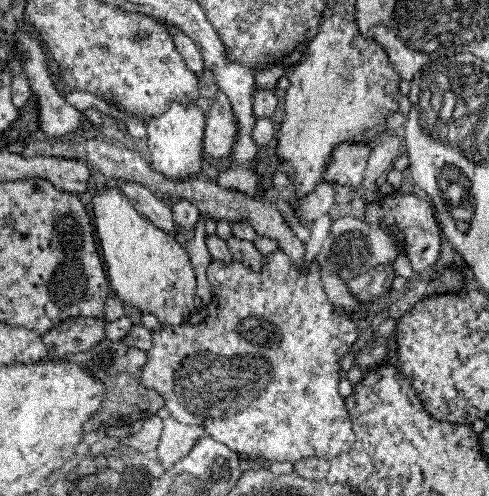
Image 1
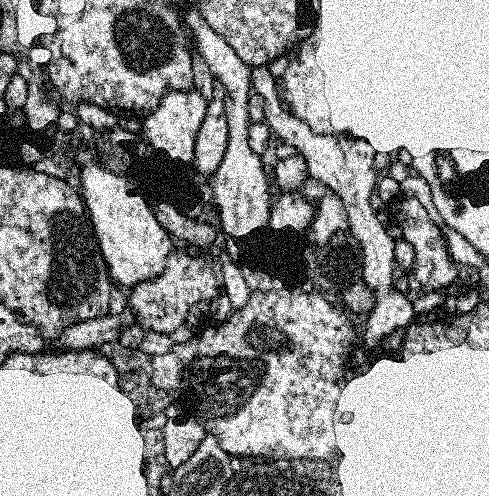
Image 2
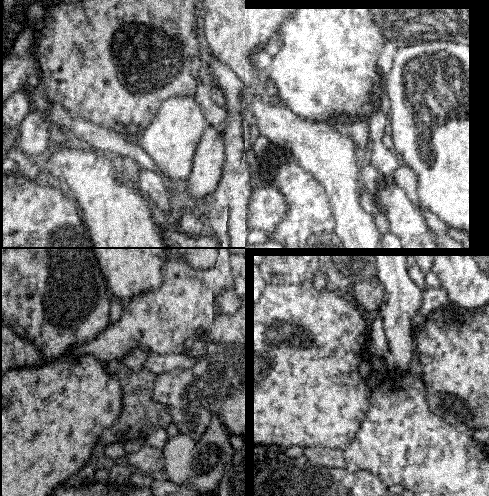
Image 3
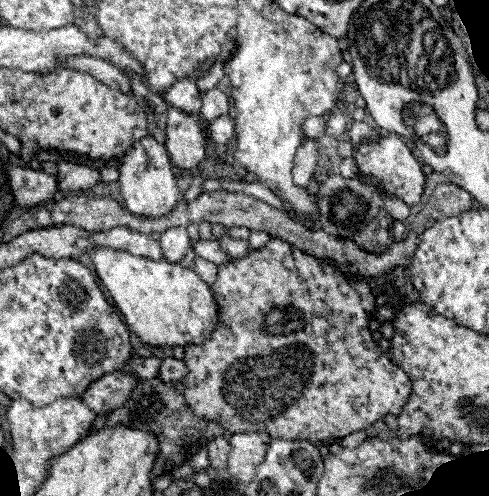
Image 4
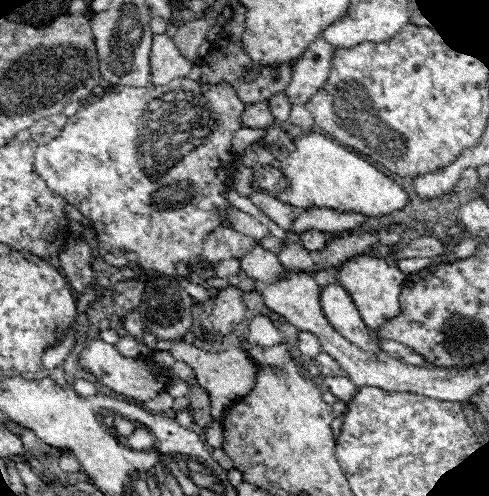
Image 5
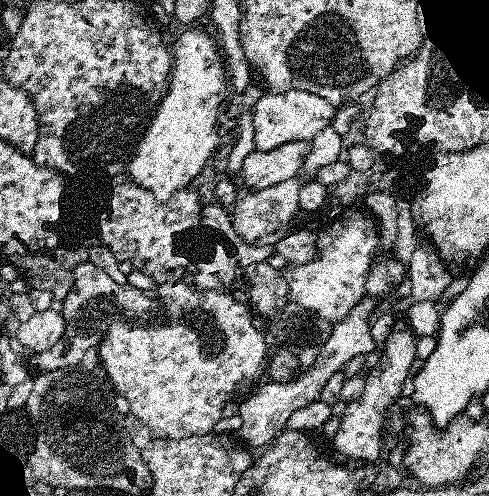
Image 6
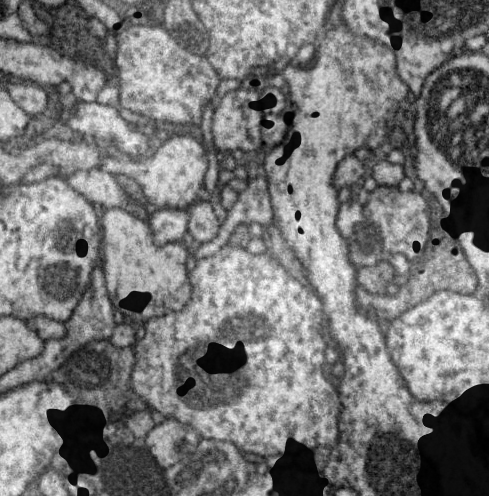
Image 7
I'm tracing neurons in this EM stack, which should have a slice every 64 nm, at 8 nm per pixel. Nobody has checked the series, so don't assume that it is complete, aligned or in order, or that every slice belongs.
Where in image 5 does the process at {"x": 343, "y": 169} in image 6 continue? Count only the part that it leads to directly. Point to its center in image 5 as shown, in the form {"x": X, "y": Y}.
{"x": 328, "y": 368}

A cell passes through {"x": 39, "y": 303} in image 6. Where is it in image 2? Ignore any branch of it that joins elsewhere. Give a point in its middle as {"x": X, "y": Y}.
{"x": 158, "y": 422}

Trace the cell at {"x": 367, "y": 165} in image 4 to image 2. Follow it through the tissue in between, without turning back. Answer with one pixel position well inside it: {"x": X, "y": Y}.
{"x": 432, "y": 268}

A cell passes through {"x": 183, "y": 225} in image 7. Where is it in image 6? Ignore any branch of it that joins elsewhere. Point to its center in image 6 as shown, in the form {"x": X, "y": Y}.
{"x": 225, "y": 193}

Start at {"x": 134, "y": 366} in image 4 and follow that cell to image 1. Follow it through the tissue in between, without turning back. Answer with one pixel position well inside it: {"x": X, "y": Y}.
{"x": 114, "y": 330}

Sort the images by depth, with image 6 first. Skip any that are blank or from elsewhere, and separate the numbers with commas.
6, 3, 2, 5, 1, 4, 7

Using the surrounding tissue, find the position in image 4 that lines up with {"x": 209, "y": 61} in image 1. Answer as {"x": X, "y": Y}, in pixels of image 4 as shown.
{"x": 146, "y": 85}

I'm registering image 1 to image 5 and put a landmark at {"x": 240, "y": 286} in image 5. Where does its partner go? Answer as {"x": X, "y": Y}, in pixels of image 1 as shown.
{"x": 273, "y": 223}

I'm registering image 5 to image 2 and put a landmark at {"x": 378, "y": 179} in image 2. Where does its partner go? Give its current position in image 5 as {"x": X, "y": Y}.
{"x": 190, "y": 388}

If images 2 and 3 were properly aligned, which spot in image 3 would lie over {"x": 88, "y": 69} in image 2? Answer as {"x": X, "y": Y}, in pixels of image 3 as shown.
{"x": 87, "y": 85}

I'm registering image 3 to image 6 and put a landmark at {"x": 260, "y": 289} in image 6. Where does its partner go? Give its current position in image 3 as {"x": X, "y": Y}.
{"x": 292, "y": 270}

